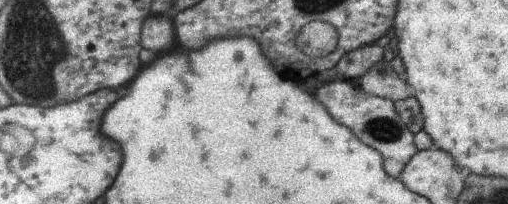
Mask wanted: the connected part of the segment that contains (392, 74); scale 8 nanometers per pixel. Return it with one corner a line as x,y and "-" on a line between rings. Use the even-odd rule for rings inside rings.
381,60
371,66
357,83
368,94
390,99
404,100
409,97
410,90
406,82
399,78
390,62

